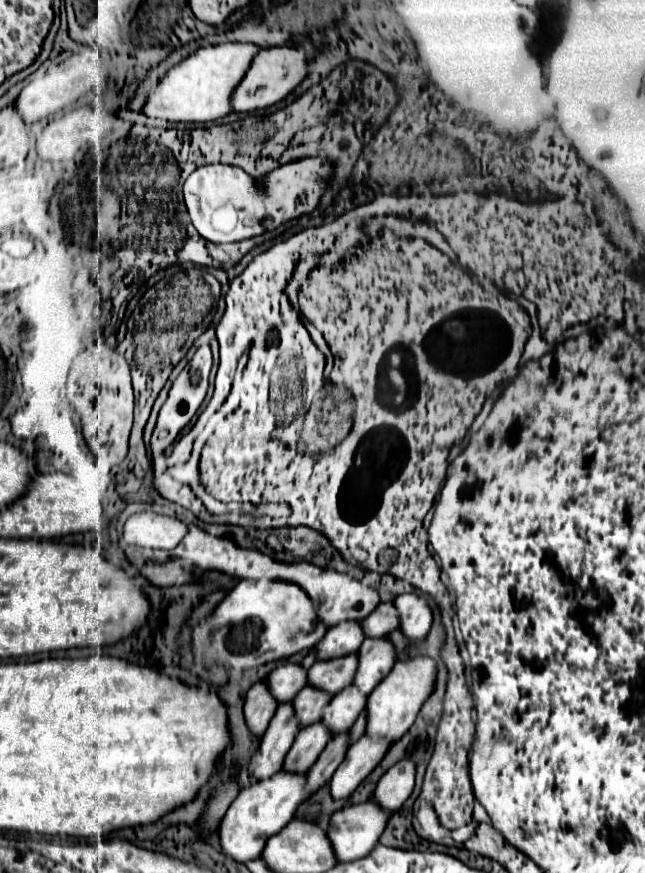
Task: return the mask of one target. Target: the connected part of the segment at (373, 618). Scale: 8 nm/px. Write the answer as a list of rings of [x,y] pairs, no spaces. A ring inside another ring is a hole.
[[[393,603],[377,605],[377,609],[373,613],[369,613],[369,617],[365,617],[361,621],[365,637],[371,637],[371,639],[389,635],[393,629],[397,629],[397,625],[399,625],[399,619],[397,619]]]

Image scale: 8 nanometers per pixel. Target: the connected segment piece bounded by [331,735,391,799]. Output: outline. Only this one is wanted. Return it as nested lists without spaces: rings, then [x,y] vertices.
[[[363,735],[355,745],[347,749],[345,761],[331,777],[331,797],[347,799],[359,787],[359,783],[379,765],[391,743]]]

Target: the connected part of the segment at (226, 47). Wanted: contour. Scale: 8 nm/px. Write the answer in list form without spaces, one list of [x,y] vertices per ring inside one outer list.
[[[223,43],[197,49],[159,79],[159,85],[153,87],[149,99],[141,107],[141,113],[151,119],[159,117],[187,123],[207,123],[231,113],[229,93],[243,79],[257,51],[259,47],[251,43]]]

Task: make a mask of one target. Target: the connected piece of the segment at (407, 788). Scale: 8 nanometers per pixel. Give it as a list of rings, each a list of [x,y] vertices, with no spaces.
[[[399,761],[399,765],[391,767],[377,783],[373,801],[381,805],[387,813],[395,813],[411,795],[415,785],[415,763]]]

